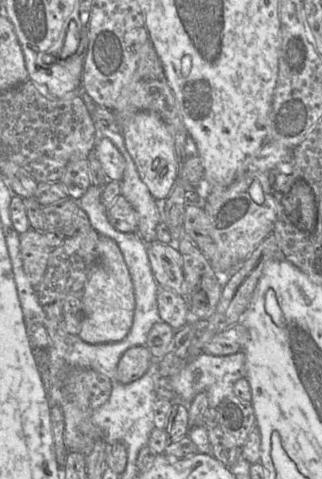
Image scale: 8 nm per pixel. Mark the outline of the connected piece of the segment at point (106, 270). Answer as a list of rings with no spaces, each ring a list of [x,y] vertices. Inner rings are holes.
[[[99,234],[98,262],[90,271],[84,287],[82,304],[83,320],[79,337],[89,344],[119,342],[129,333],[135,310],[132,280],[117,243]]]

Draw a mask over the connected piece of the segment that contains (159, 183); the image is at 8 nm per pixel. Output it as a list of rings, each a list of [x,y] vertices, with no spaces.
[[[141,111],[136,113],[119,131],[141,180],[157,201],[165,201],[178,178],[175,144],[168,126],[156,112]]]

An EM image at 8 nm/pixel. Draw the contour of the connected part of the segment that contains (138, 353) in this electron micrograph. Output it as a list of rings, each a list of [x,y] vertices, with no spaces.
[[[142,345],[142,346],[134,346],[131,347],[129,349],[127,349],[124,354],[121,356],[119,362],[118,362],[118,366],[117,366],[117,379],[123,383],[123,384],[128,384],[131,382],[134,382],[136,380],[138,380],[139,378],[141,378],[148,370],[150,364],[152,363],[153,360],[159,360],[159,359],[154,359],[149,351],[149,349],[147,348],[146,345]]]

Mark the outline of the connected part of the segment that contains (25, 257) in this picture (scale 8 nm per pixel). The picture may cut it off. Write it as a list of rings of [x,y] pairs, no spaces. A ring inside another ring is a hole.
[[[30,228],[20,234],[23,271],[33,287],[37,287],[43,280],[52,250],[44,232]]]

